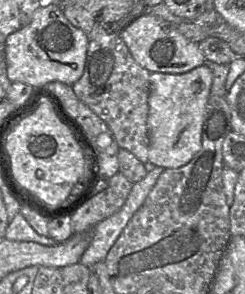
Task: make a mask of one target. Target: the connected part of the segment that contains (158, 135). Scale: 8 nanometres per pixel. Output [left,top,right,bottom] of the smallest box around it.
[147,66,213,168]

